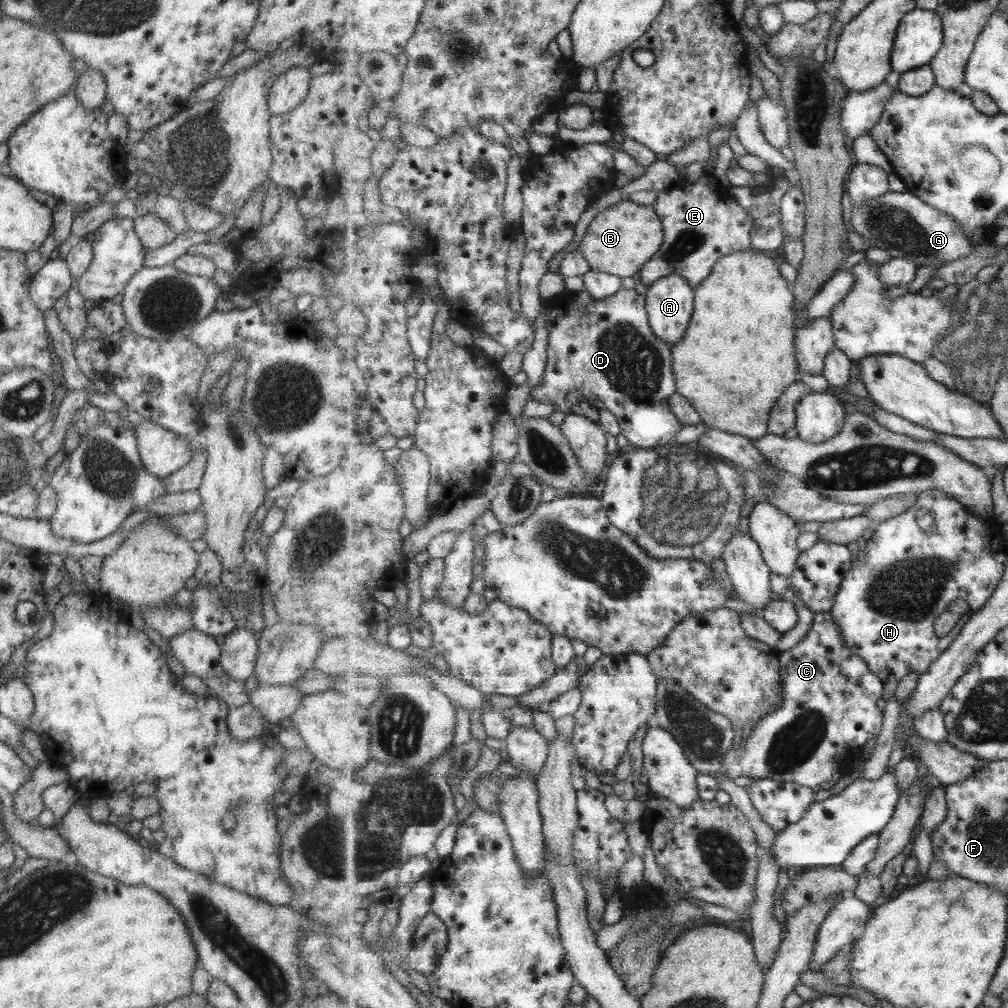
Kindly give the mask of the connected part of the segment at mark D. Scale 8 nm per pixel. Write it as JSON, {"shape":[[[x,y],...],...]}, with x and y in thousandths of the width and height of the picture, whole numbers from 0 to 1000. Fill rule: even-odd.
{"shape":[[[616,286],[610,294],[593,298],[581,288],[564,289],[542,298],[542,306],[537,311],[544,312],[542,318],[546,325],[544,360],[540,376],[527,388],[530,397],[547,401],[562,412],[574,410],[586,417],[595,416],[596,406],[605,407],[612,412],[625,444],[646,445],[668,438],[678,421],[667,408],[663,396],[672,390],[666,344],[647,326],[641,293],[629,287]]]}

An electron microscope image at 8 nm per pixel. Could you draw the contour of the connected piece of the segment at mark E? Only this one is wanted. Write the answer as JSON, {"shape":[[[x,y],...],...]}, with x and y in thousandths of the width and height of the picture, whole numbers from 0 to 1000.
{"shape":[[[699,172],[697,177],[688,181],[681,176],[676,177],[671,185],[653,191],[648,203],[659,222],[659,241],[655,249],[636,267],[635,272],[628,275],[629,278],[634,278],[642,285],[654,276],[658,276],[656,271],[660,270],[663,273],[674,271],[682,275],[690,287],[696,278],[706,273],[708,264],[714,256],[729,250],[749,247],[746,241],[747,214],[730,199],[724,188],[721,188],[715,183],[715,179],[709,177],[707,173]]]}

